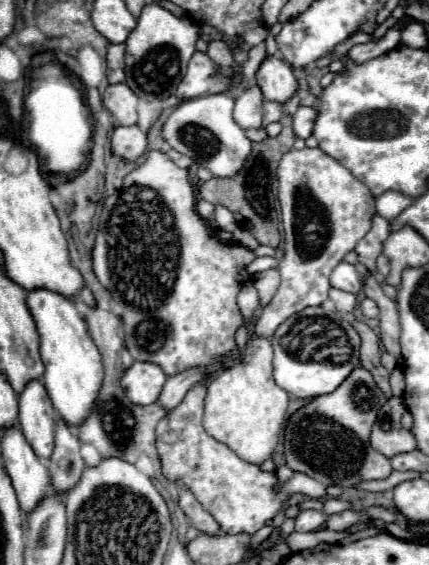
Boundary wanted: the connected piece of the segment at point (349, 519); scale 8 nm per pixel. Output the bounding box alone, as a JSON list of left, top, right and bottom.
[327,510,367,532]

